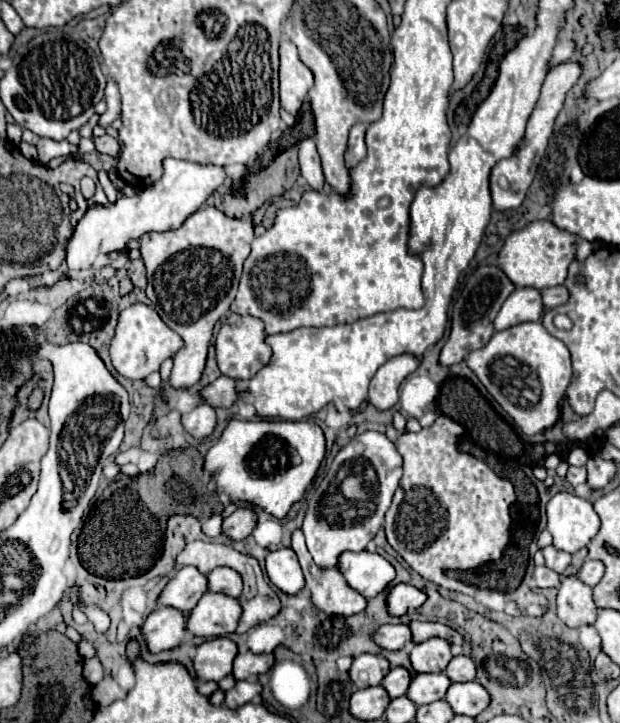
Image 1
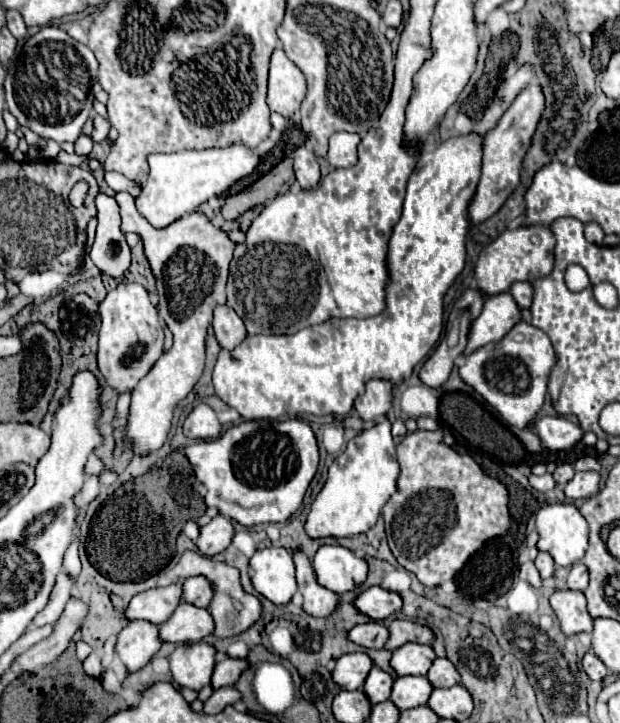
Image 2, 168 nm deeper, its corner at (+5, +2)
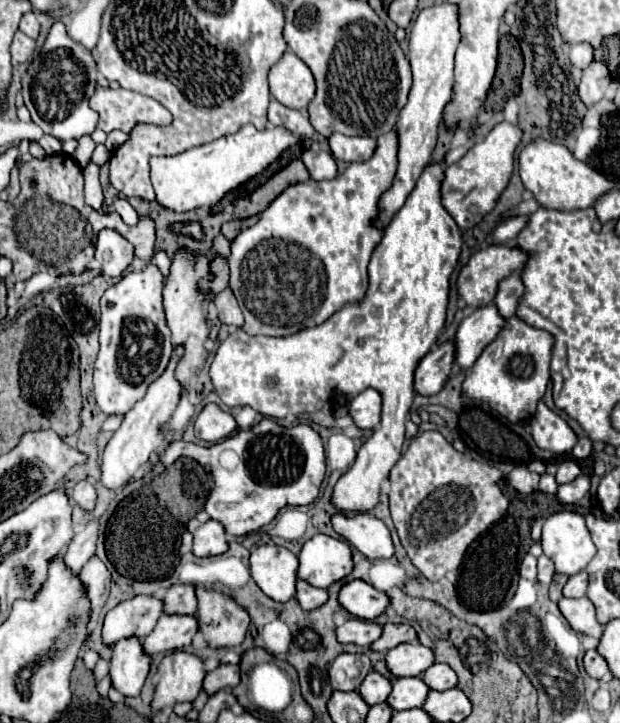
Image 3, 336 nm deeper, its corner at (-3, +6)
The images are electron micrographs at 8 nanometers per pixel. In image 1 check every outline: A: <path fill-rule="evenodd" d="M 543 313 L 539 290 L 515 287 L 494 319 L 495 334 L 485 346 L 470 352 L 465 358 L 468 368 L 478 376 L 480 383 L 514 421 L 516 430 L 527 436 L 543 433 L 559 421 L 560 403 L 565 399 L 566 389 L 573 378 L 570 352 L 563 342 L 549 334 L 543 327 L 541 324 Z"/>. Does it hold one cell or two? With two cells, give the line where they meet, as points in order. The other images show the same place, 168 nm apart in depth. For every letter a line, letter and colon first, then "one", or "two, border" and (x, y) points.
A: two, border (540, 321), (522, 321), (495, 332)

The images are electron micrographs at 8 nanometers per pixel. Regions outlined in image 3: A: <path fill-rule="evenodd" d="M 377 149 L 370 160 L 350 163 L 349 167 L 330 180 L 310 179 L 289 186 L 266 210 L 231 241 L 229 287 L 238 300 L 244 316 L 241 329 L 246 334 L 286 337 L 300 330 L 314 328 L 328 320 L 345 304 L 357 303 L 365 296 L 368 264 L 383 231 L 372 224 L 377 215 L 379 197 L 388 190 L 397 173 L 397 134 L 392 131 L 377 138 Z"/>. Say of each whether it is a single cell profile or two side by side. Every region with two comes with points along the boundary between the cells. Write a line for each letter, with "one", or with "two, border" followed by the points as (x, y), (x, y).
A: one

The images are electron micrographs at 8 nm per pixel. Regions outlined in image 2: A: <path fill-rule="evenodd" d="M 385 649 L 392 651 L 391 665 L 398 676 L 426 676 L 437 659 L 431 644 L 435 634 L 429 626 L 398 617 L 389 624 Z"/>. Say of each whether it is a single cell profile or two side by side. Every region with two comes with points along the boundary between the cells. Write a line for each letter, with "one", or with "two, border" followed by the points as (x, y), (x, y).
A: two, border (430, 645), (411, 641), (400, 645), (392, 651)

